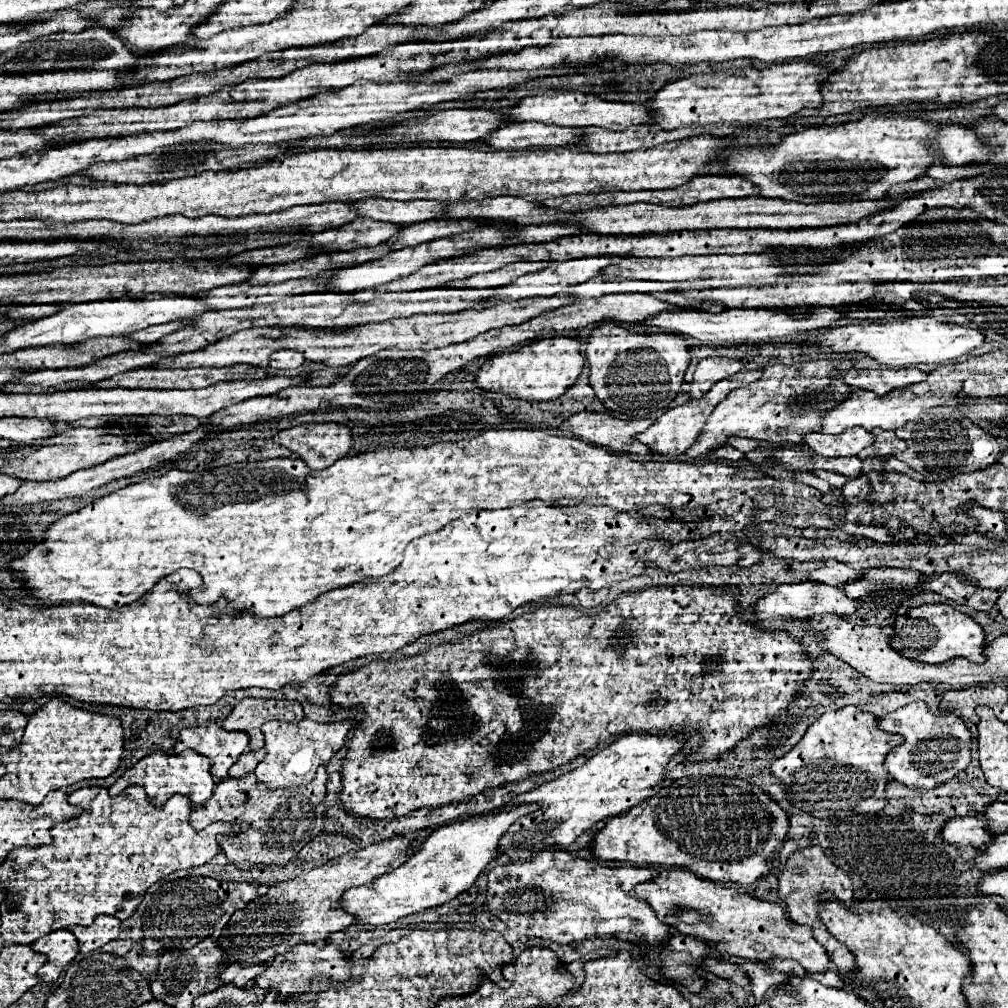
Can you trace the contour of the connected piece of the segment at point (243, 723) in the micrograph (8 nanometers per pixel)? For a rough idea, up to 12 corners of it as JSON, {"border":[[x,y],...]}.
{"border":[[243,698],[223,720],[245,730],[250,750],[264,747],[267,720],[301,722],[299,702]]}

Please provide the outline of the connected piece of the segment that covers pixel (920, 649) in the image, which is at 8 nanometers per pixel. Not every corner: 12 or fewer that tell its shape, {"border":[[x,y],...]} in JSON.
{"border":[[953,606],[897,616],[889,644],[901,656],[981,664],[985,634]]}

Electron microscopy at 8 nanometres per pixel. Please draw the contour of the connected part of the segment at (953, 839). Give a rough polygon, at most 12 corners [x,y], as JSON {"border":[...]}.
{"border":[[955,816],[941,828],[945,842],[979,848],[991,840],[979,816]]}

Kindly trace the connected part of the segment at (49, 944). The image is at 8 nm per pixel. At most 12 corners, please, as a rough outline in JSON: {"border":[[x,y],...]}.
{"border":[[71,930],[51,932],[31,944],[47,956],[37,976],[53,982],[77,956]]}

